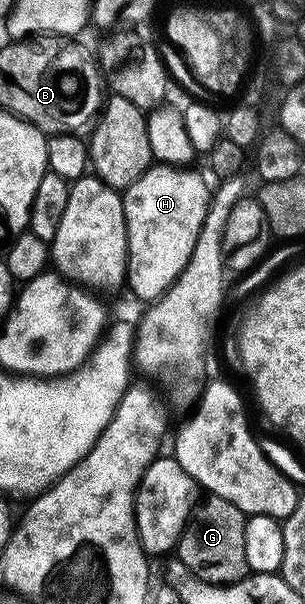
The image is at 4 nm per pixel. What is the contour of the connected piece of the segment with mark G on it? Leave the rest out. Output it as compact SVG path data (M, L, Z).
M205 495L192 509L188 524L176 545L175 555L198 578L211 584L233 584L249 575L246 562L246 513L226 498Z

